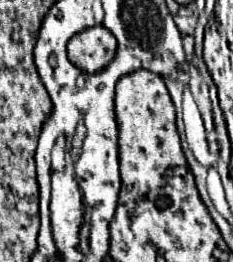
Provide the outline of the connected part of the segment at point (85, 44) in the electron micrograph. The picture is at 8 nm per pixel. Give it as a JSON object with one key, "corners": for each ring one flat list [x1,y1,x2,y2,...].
{"corners":[[102,25,90,27,68,43,68,59,84,73,100,73,116,57,116,37]]}

